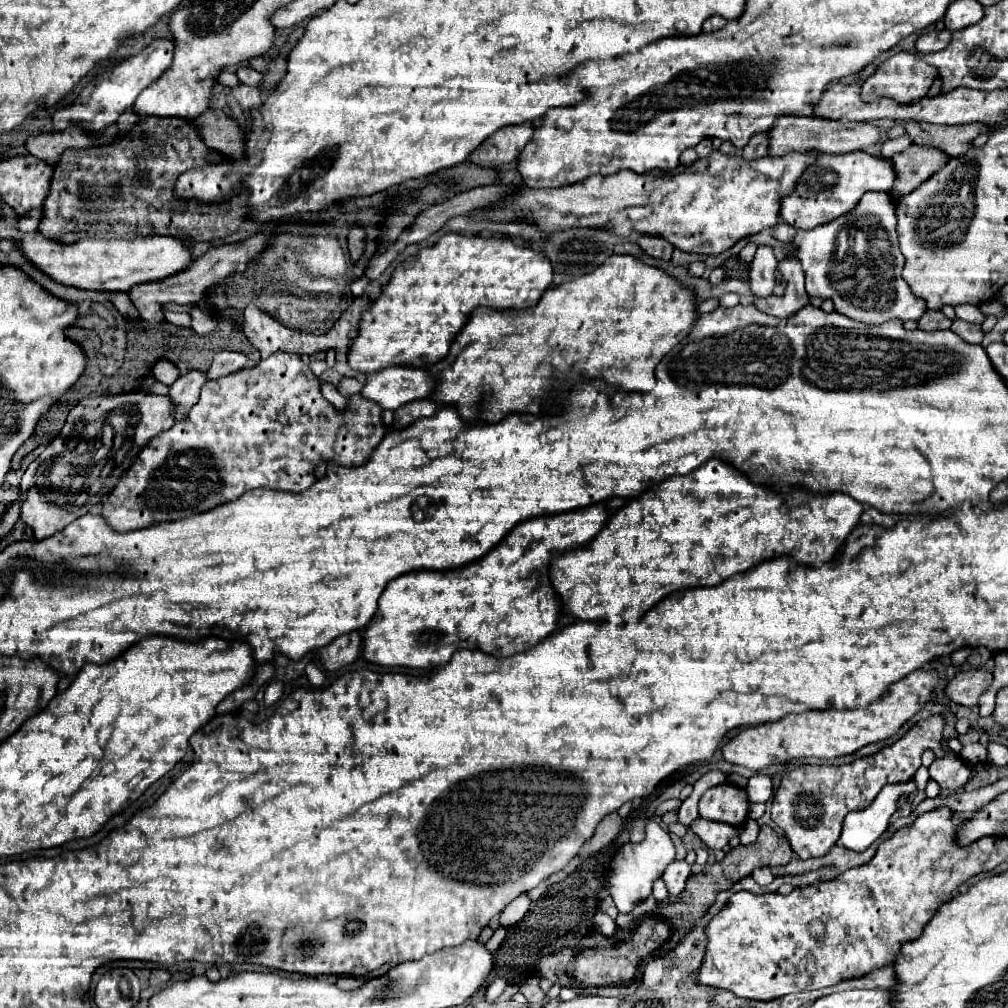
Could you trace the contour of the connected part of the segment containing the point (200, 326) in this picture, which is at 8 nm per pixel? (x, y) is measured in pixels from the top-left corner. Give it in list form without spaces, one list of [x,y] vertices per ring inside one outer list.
[[[197,305],[195,309],[191,311],[191,317],[193,317],[193,329],[199,333],[199,335],[211,335],[219,329],[219,321],[211,315],[205,315]]]

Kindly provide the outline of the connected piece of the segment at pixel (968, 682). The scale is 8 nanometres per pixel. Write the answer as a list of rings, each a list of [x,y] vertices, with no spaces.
[[[969,669],[961,671],[949,685],[947,685],[947,697],[959,705],[975,707],[979,703],[979,697],[989,689],[993,675],[985,669]]]

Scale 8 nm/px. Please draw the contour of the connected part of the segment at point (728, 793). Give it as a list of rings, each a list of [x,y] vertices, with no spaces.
[[[721,783],[705,791],[699,801],[699,815],[711,821],[723,821],[729,825],[743,825],[749,811],[747,793],[731,783]]]

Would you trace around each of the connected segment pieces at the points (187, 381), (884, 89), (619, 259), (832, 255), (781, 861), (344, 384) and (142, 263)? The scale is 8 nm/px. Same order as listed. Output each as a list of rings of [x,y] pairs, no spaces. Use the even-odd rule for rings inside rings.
[[[191,369],[191,371],[179,375],[179,379],[171,385],[169,397],[173,397],[173,401],[177,401],[177,419],[183,419],[185,413],[189,413],[189,409],[199,401],[199,391],[207,383],[207,379],[209,377],[205,371]]]
[[[899,51],[899,53],[891,55],[887,61],[883,61],[875,69],[875,73],[865,79],[861,93],[863,93],[865,101],[871,101],[871,99],[877,99],[877,97],[885,95],[885,97],[893,97],[899,103],[913,103],[913,101],[917,101],[917,99],[927,95],[929,87],[937,79],[937,73],[939,71],[933,65],[925,63],[923,59],[919,59],[917,53],[913,53],[913,51]]]
[[[613,255],[609,257],[609,261],[605,261],[605,265],[597,267],[593,273],[587,273],[585,277],[577,277],[575,281],[557,285],[557,287],[549,287],[539,303],[533,309],[505,309],[505,311],[497,311],[497,309],[489,309],[489,307],[477,307],[471,317],[469,323],[465,325],[465,329],[457,335],[457,341],[453,341],[449,357],[445,357],[445,361],[439,361],[437,365],[433,365],[433,373],[437,373],[437,377],[441,377],[441,389],[437,389],[437,393],[433,393],[433,399],[439,403],[449,403],[453,401],[453,405],[457,405],[457,409],[461,409],[463,417],[477,417],[477,413],[481,413],[481,417],[489,417],[489,421],[501,421],[505,415],[509,413],[539,413],[541,405],[547,405],[547,399],[551,399],[549,389],[553,383],[553,377],[557,375],[567,375],[571,379],[577,377],[599,377],[609,385],[619,385],[625,391],[651,391],[655,387],[655,367],[657,363],[675,347],[679,345],[695,327],[699,319],[697,313],[697,295],[695,289],[687,287],[685,283],[681,283],[677,277],[665,273],[659,267],[651,267],[645,265],[641,259],[637,259],[635,255]]]
[[[867,193],[857,209],[853,209],[853,213],[847,213],[845,217],[837,219],[837,221],[829,221],[829,225],[819,225],[815,229],[801,229],[795,233],[793,243],[797,245],[797,251],[793,255],[797,255],[797,259],[803,265],[805,271],[805,287],[809,297],[817,295],[823,299],[833,299],[835,303],[835,311],[863,321],[863,323],[883,323],[889,319],[901,319],[901,321],[909,321],[909,319],[919,319],[925,311],[927,305],[921,297],[913,295],[909,283],[901,277],[901,269],[903,269],[903,255],[899,251],[899,241],[897,241],[897,233],[895,233],[895,201],[887,195],[887,193]],[[849,229],[861,229],[865,233],[867,239],[867,261],[861,261],[857,255],[855,259],[849,263],[847,259],[847,231]]]
[[[763,825],[753,845],[739,845],[739,855],[727,853],[721,863],[731,863],[735,867],[735,875],[751,875],[751,871],[761,865],[787,865],[791,855],[793,849],[789,839],[779,835],[773,827]]]
[[[343,379],[343,381],[339,383],[339,391],[341,391],[341,395],[345,395],[345,397],[349,397],[351,393],[359,393],[361,387],[363,387],[363,383],[357,381],[357,379]]]
[[[25,233],[21,249],[39,269],[59,283],[93,291],[129,291],[135,285],[163,281],[187,269],[195,259],[191,247],[179,237],[151,235],[135,239],[85,239],[71,245],[49,241],[41,233]]]

